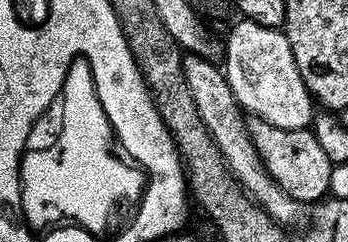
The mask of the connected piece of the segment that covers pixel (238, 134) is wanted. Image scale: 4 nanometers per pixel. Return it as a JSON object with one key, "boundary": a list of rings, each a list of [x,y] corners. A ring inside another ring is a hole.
{"boundary":[[[182,55],[183,74],[187,78],[187,86],[191,90],[191,98],[195,98],[195,106],[199,110],[199,118],[203,118],[203,126],[211,134],[215,146],[219,146],[219,154],[227,166],[229,173],[241,184],[241,188],[254,200],[258,207],[272,218],[278,225],[297,224],[304,218],[302,201],[293,200],[267,174],[258,158],[253,140],[249,137],[249,129],[243,110],[238,106],[235,94],[231,94],[231,86],[227,82],[224,71],[213,65],[212,59],[202,56]]]}

